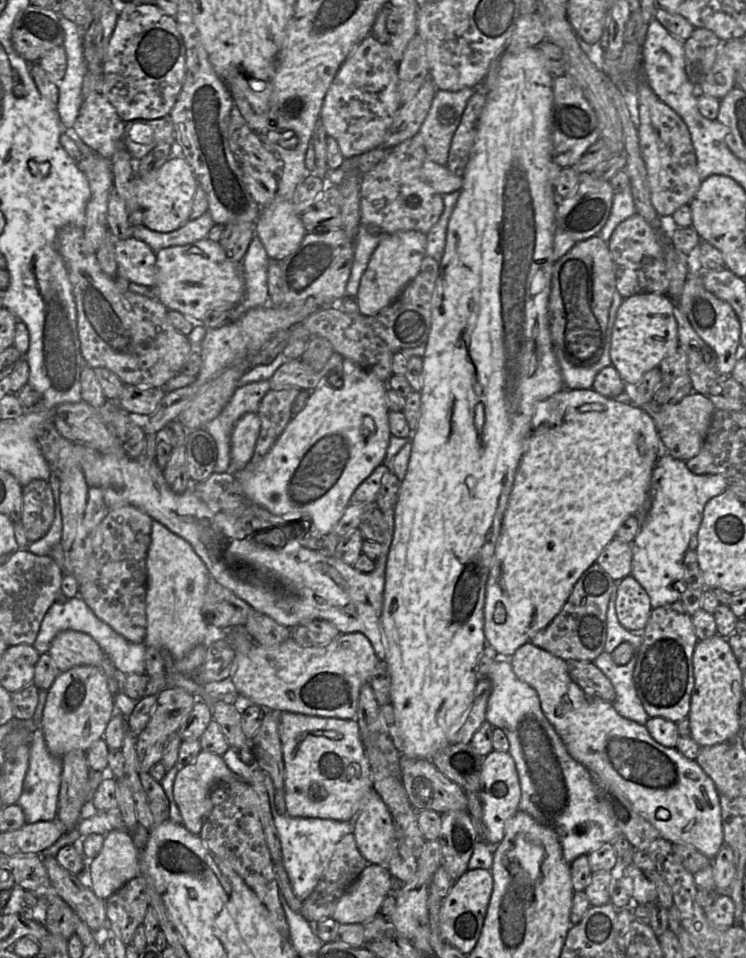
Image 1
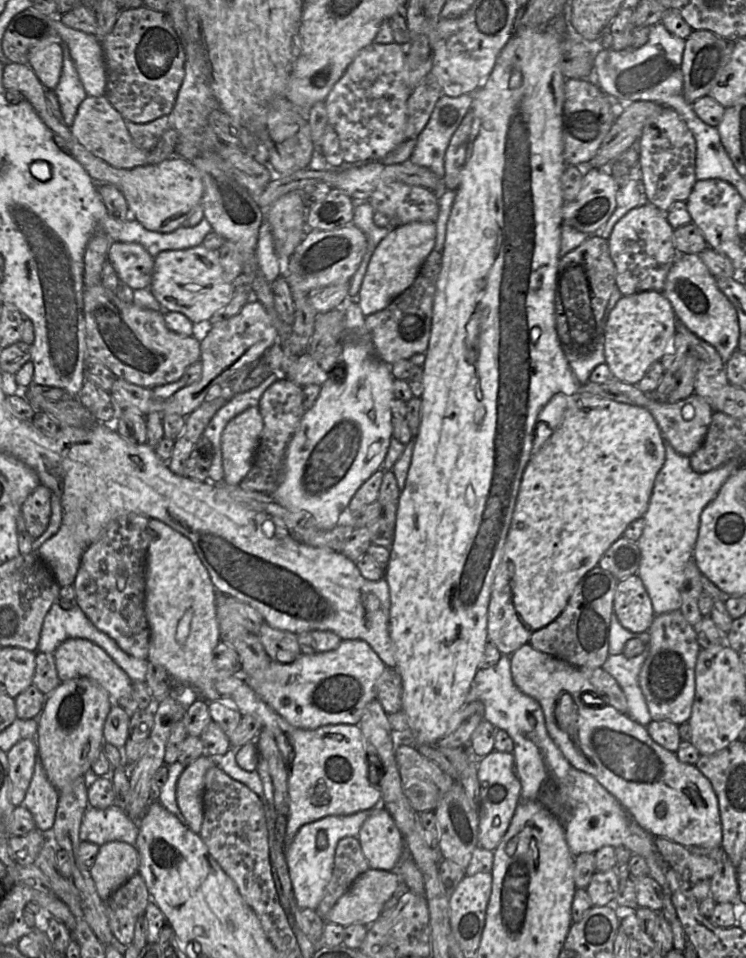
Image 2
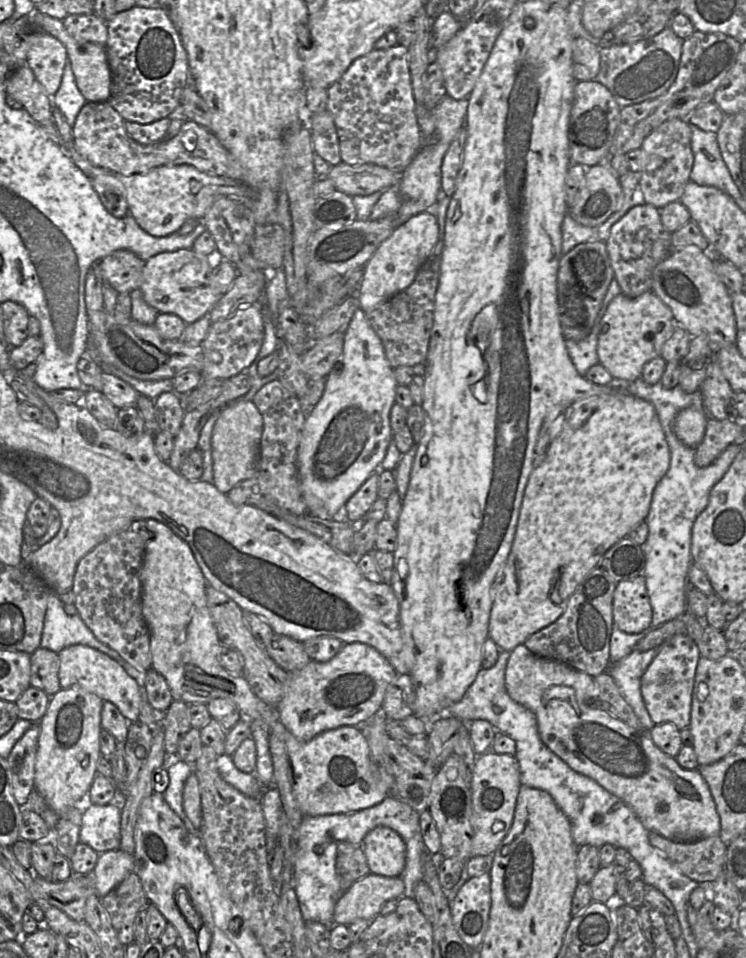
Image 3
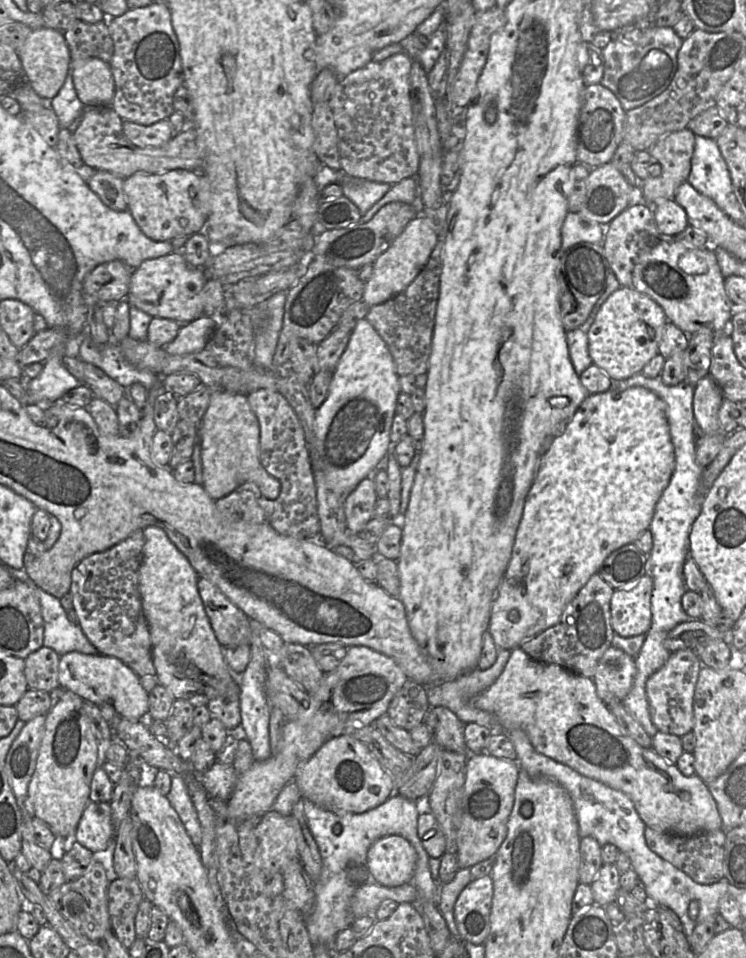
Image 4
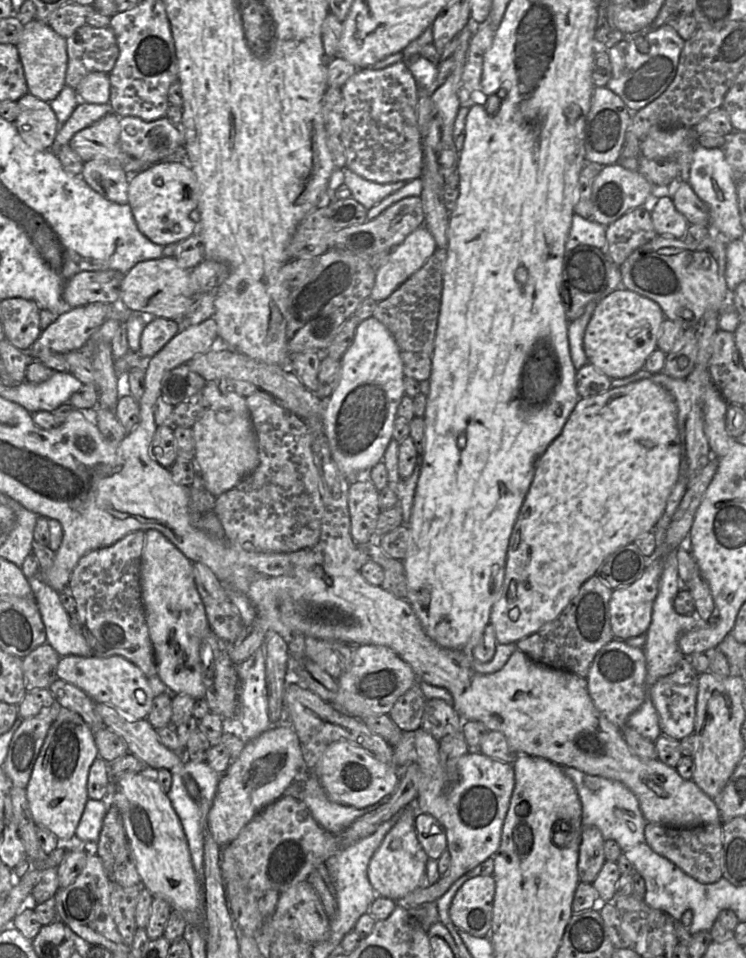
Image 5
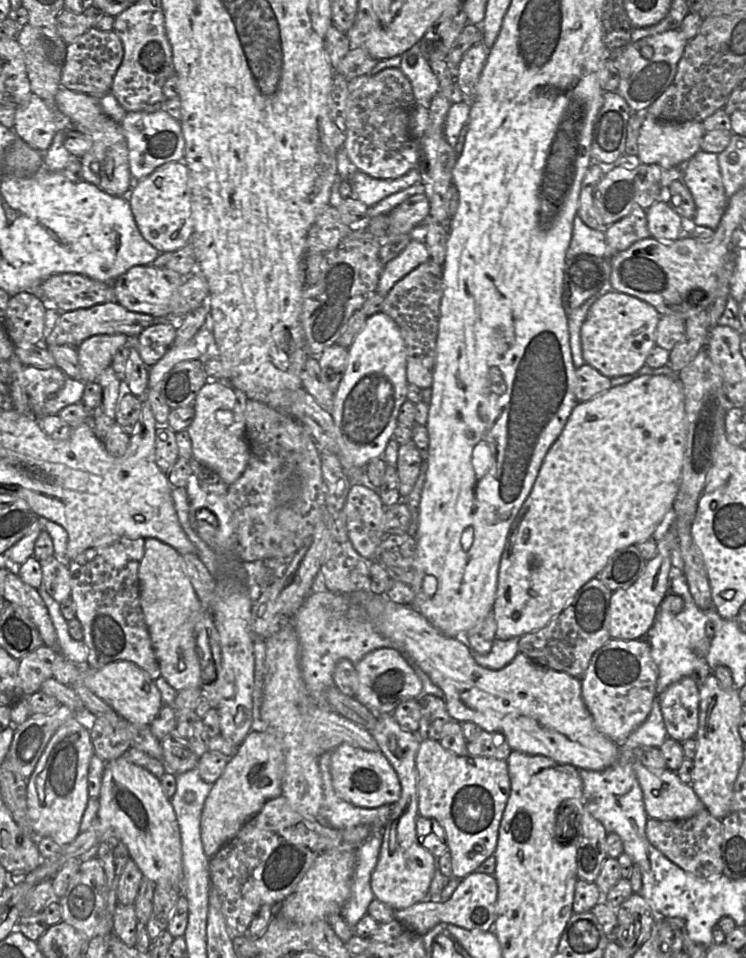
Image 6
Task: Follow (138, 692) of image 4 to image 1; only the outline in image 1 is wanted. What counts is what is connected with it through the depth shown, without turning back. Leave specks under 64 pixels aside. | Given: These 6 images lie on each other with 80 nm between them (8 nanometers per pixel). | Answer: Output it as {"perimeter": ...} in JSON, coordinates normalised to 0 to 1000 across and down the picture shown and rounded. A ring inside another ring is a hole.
{"perimeter":[[[87,658],[74,664],[64,683],[79,701],[88,701],[103,695],[134,696],[142,685],[122,664],[99,658]]]}

